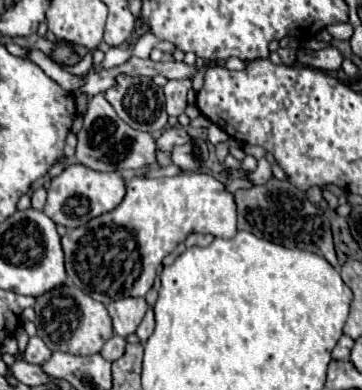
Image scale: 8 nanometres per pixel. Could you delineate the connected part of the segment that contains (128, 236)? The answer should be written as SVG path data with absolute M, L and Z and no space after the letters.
M181 172L171 178L131 178L123 202L61 238L69 280L97 302L145 296L163 258L191 232L231 238L237 232L235 200L225 186L203 172Z

